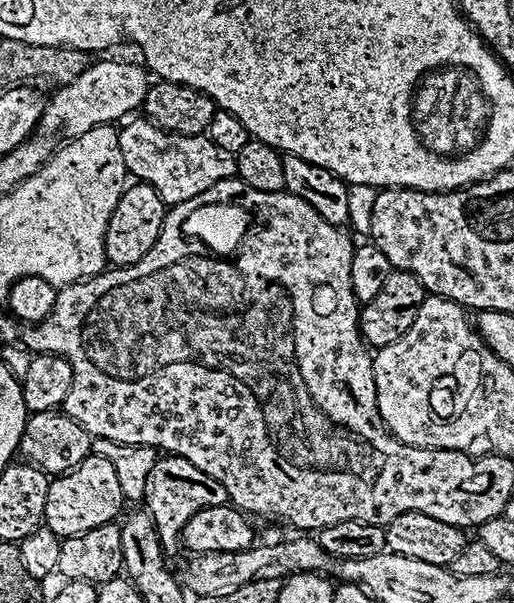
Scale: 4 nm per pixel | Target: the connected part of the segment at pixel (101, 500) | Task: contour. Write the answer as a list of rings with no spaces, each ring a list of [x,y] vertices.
[[[85,459],[78,471],[47,486],[44,495],[43,532],[63,543],[113,528],[117,524],[116,516],[120,513],[120,501],[122,502],[122,494],[118,475],[114,475],[114,467],[99,459]]]

